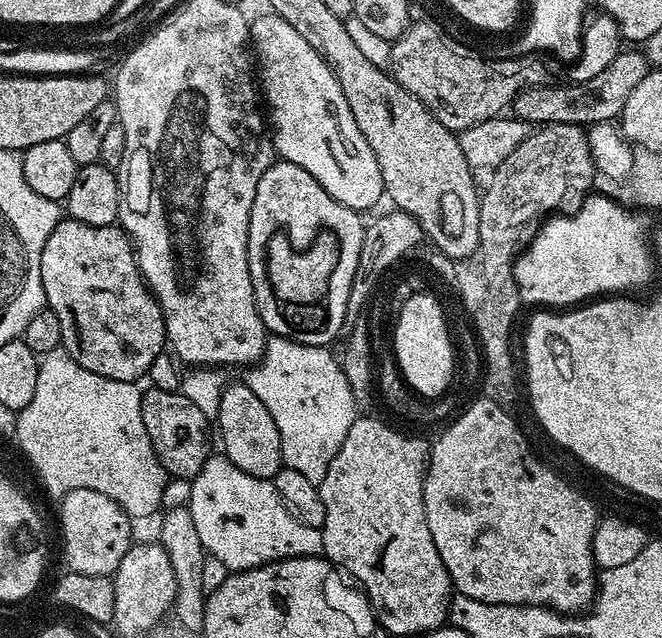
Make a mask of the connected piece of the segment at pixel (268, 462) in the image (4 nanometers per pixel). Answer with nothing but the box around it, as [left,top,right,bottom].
[214,382,284,480]

